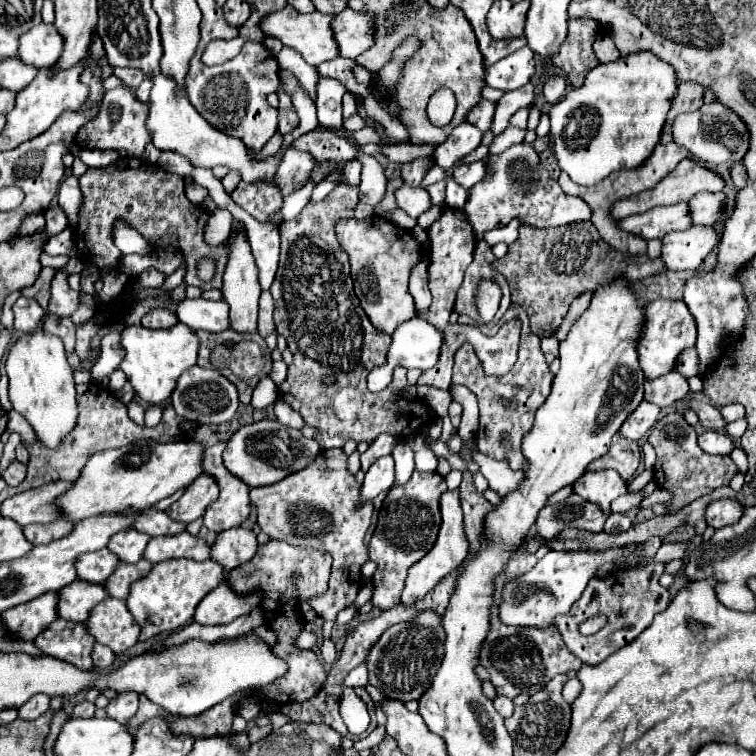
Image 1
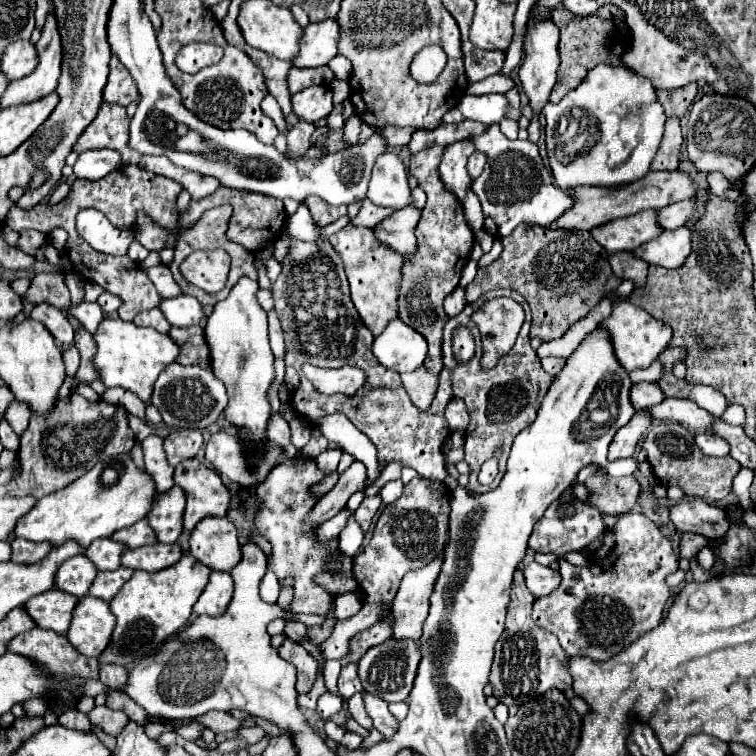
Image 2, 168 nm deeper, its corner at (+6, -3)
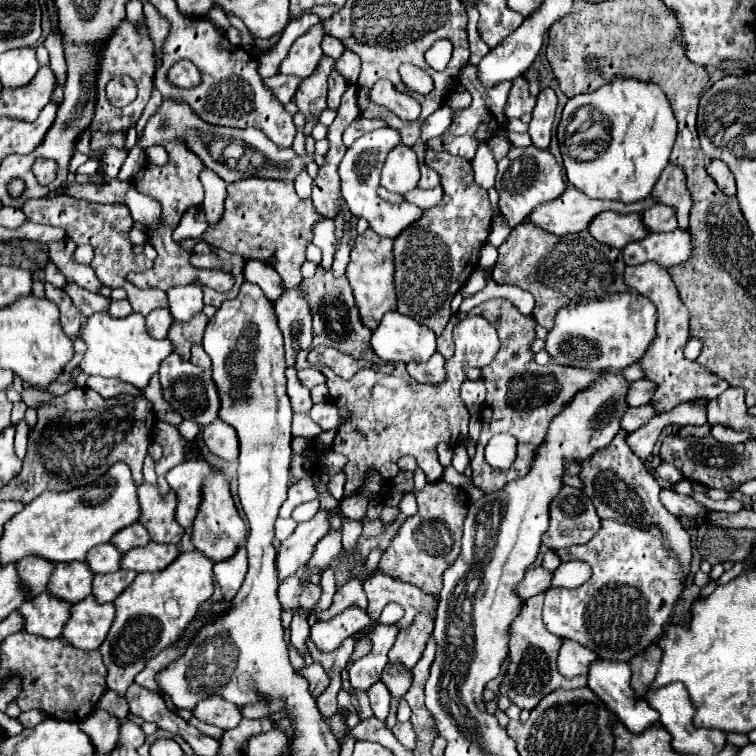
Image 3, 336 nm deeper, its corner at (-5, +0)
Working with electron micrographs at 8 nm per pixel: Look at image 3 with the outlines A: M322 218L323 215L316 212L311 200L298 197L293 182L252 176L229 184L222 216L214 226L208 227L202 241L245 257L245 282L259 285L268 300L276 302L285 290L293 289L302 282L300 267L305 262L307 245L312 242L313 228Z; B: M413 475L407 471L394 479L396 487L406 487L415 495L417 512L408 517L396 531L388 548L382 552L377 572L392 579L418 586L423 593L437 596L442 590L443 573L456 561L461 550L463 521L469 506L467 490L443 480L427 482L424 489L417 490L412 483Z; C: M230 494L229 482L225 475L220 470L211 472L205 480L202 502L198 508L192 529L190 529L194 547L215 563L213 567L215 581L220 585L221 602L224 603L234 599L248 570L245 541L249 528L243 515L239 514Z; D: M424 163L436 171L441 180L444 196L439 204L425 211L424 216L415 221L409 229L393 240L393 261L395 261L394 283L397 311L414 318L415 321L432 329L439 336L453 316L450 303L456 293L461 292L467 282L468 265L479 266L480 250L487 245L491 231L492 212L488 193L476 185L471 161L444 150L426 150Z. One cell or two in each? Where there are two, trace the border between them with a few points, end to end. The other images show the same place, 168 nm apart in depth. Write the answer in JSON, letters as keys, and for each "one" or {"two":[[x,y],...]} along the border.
{"A":{"two":[[247,260],[256,258],[270,265],[276,271],[285,289]]},"B":"one","C":{"two":[[244,544],[242,543],[232,556],[219,560],[215,564]]},"D":"one"}

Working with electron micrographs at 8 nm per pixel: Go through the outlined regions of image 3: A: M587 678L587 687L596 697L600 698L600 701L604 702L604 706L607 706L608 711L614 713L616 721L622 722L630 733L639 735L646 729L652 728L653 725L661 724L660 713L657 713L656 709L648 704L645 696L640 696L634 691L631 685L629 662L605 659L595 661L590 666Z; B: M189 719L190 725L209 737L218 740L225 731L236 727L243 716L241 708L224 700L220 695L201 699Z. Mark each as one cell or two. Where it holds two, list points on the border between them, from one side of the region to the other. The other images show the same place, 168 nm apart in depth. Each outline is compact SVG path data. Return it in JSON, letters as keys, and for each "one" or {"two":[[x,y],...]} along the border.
{"A":"one","B":{"two":[[193,716],[204,722],[219,726],[224,732]]}}

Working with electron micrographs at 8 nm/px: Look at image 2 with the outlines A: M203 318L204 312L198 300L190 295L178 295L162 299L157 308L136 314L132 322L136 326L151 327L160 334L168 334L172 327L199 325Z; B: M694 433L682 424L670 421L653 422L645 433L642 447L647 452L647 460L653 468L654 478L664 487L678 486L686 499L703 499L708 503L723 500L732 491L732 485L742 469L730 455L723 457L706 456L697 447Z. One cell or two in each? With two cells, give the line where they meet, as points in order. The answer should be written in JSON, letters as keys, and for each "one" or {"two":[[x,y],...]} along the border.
{"A":{"two":[[158,306],[161,314],[172,326]]},"B":"one"}

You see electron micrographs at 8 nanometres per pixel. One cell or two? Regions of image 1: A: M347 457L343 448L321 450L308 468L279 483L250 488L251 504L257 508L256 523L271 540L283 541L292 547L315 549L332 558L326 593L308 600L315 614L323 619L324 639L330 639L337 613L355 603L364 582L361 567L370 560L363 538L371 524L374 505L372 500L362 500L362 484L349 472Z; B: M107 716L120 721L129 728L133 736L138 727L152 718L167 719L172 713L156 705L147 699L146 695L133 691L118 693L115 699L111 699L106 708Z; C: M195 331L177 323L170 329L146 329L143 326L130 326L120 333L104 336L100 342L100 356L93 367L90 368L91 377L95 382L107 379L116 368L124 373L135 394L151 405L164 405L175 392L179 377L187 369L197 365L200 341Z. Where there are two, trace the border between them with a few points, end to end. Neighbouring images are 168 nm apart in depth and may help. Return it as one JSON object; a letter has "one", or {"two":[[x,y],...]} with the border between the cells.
{"A":"one","B":{"two":[[140,694],[137,709],[126,726]]},"C":{"two":[[121,333],[119,343],[124,351],[124,356],[118,367]]}}

